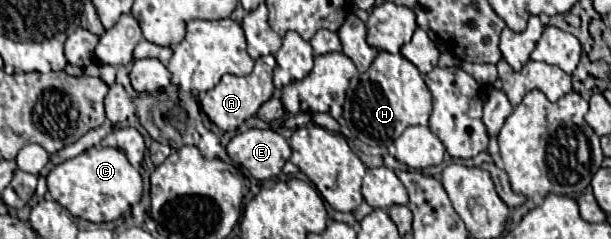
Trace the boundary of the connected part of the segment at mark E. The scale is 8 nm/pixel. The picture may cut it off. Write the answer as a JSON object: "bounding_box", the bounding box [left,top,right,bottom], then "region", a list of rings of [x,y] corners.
{"bounding_box":[227,128,291,180],"region":[[[259,128],[235,134],[227,144],[227,152],[235,164],[247,168],[257,180],[279,176],[283,164],[291,158],[291,148],[281,134]]]}

